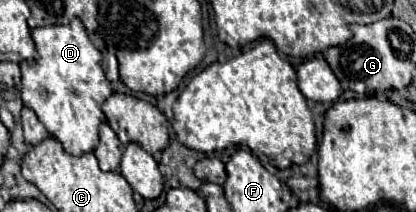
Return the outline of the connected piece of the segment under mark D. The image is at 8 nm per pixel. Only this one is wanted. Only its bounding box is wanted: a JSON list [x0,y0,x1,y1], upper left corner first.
[20,18,113,156]

